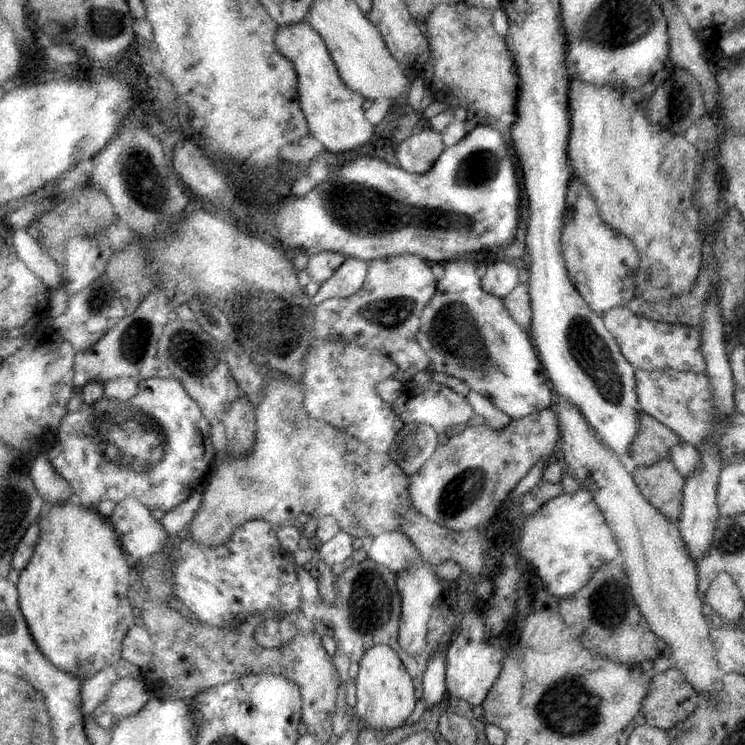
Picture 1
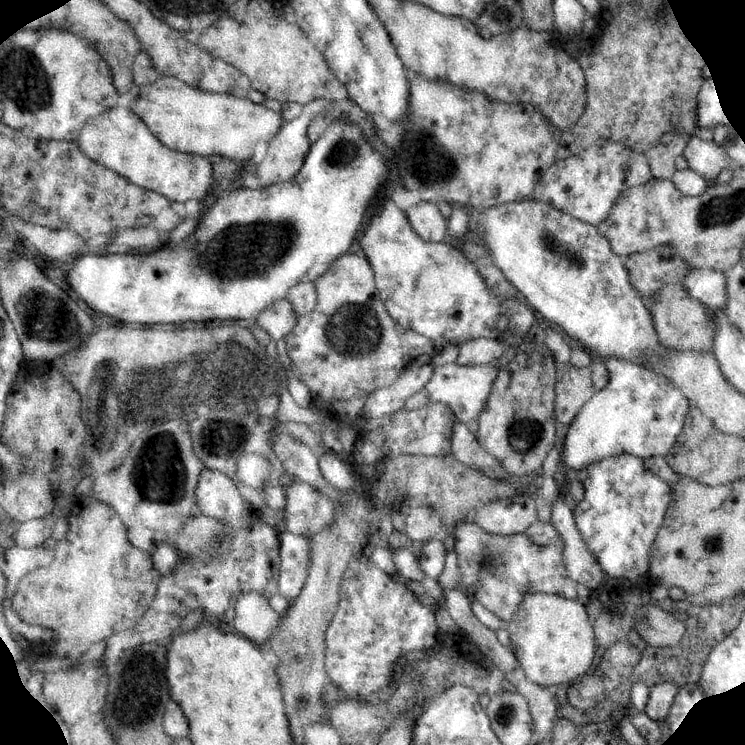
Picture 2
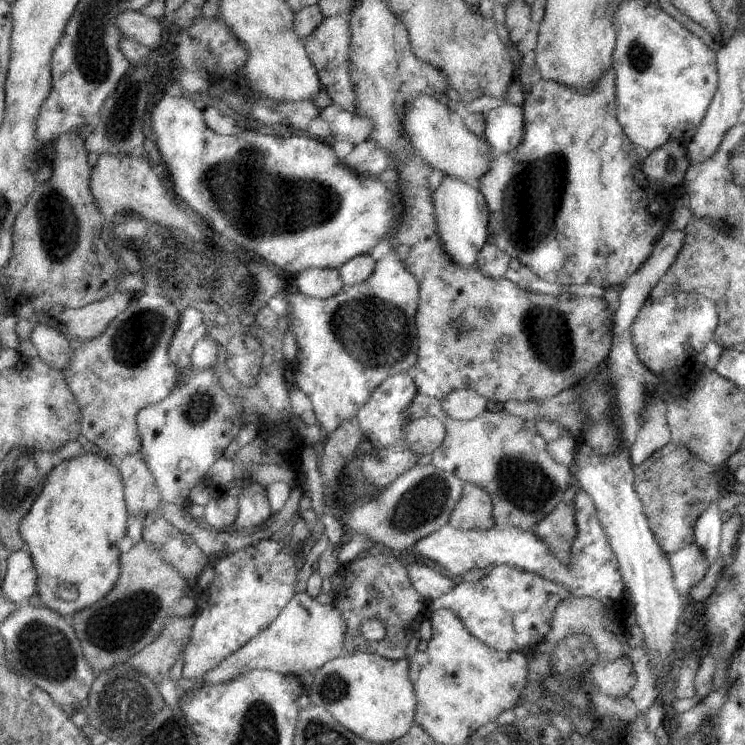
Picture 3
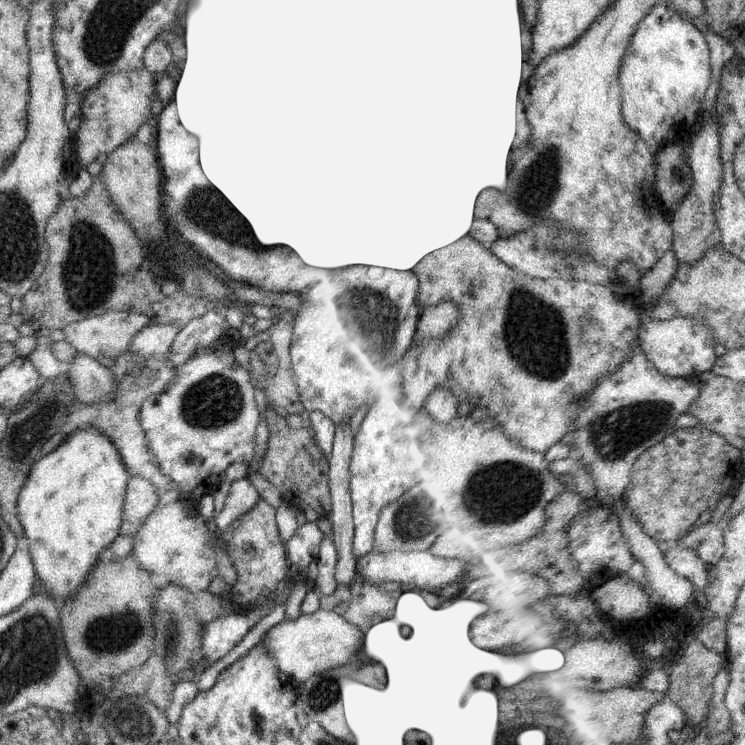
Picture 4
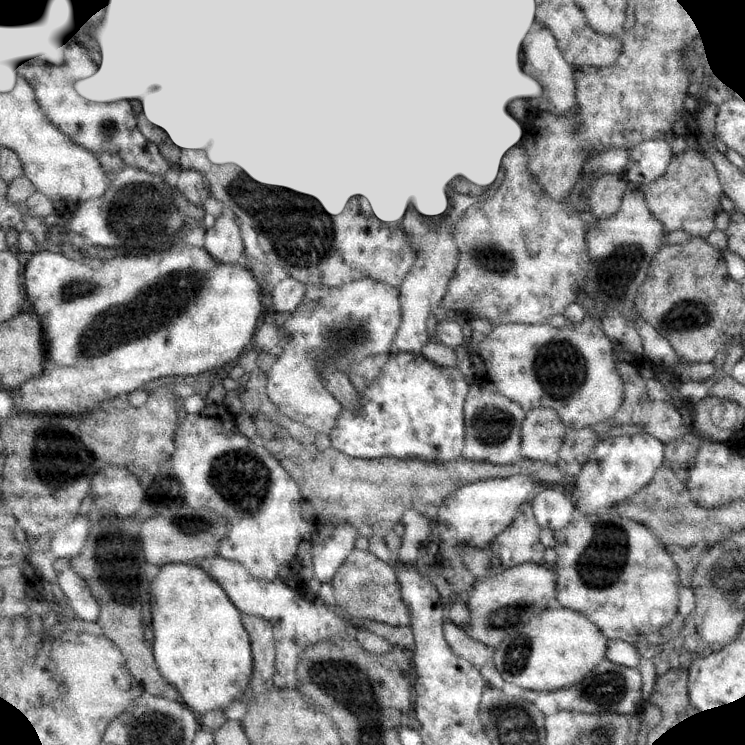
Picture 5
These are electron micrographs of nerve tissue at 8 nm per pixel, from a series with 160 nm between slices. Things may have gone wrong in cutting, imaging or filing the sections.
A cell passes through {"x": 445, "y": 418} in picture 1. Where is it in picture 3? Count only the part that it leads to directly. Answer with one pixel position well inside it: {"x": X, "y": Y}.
{"x": 508, "y": 456}

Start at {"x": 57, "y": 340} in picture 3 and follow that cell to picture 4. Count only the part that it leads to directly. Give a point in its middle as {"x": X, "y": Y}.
{"x": 95, "y": 385}

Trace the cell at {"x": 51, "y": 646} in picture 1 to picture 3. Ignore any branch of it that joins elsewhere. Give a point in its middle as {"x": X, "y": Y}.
{"x": 74, "y": 531}

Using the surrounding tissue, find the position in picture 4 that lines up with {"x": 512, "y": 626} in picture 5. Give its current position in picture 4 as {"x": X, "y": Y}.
{"x": 332, "y": 666}

